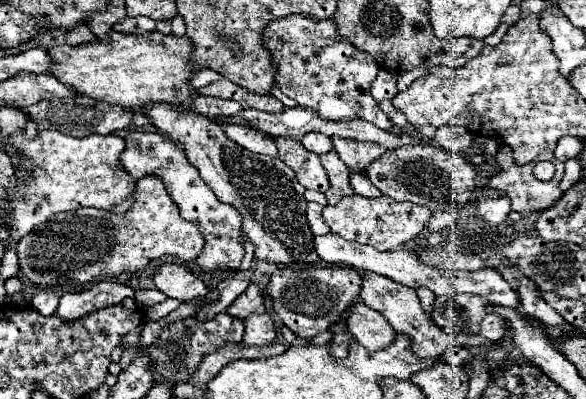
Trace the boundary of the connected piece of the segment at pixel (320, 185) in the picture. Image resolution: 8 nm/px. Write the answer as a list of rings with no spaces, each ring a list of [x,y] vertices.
[[[275,136],[273,140],[277,144],[277,158],[281,158],[291,170],[295,170],[295,176],[301,186],[305,186],[307,190],[327,192],[329,188],[327,172],[323,170],[317,154],[305,150],[303,144],[295,138]]]

